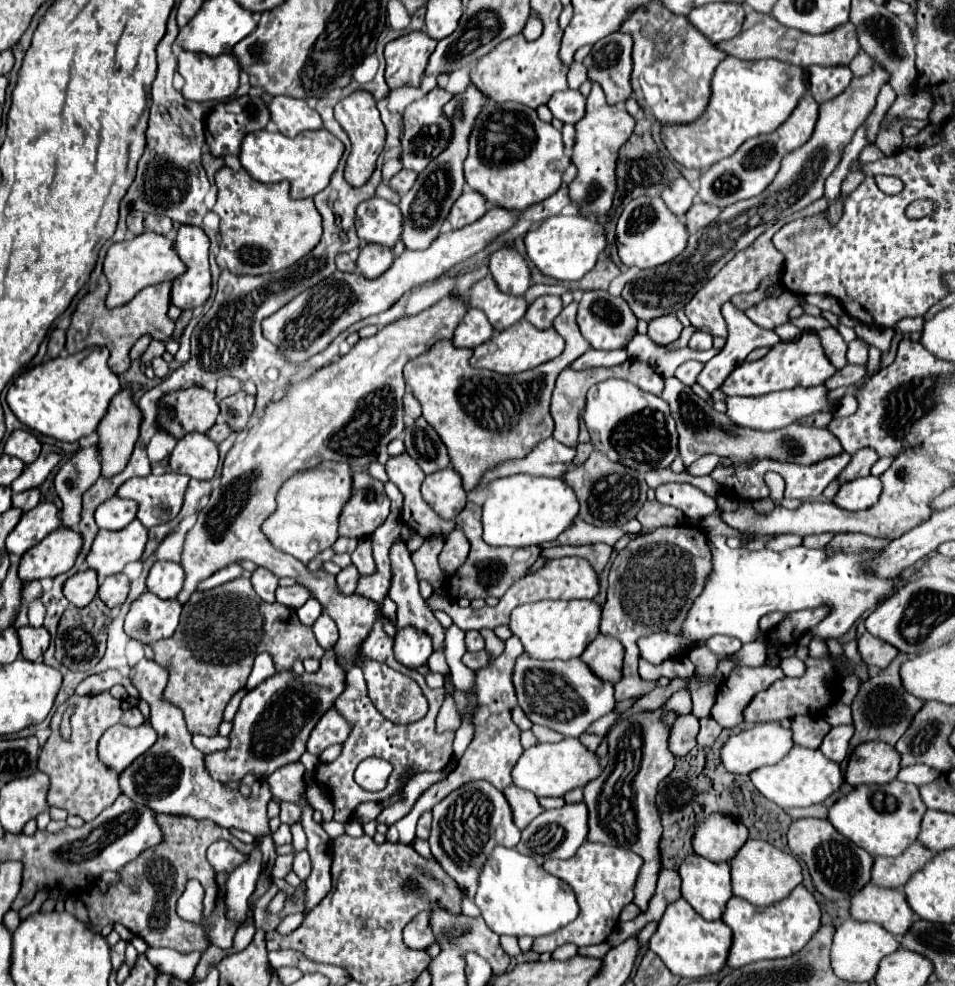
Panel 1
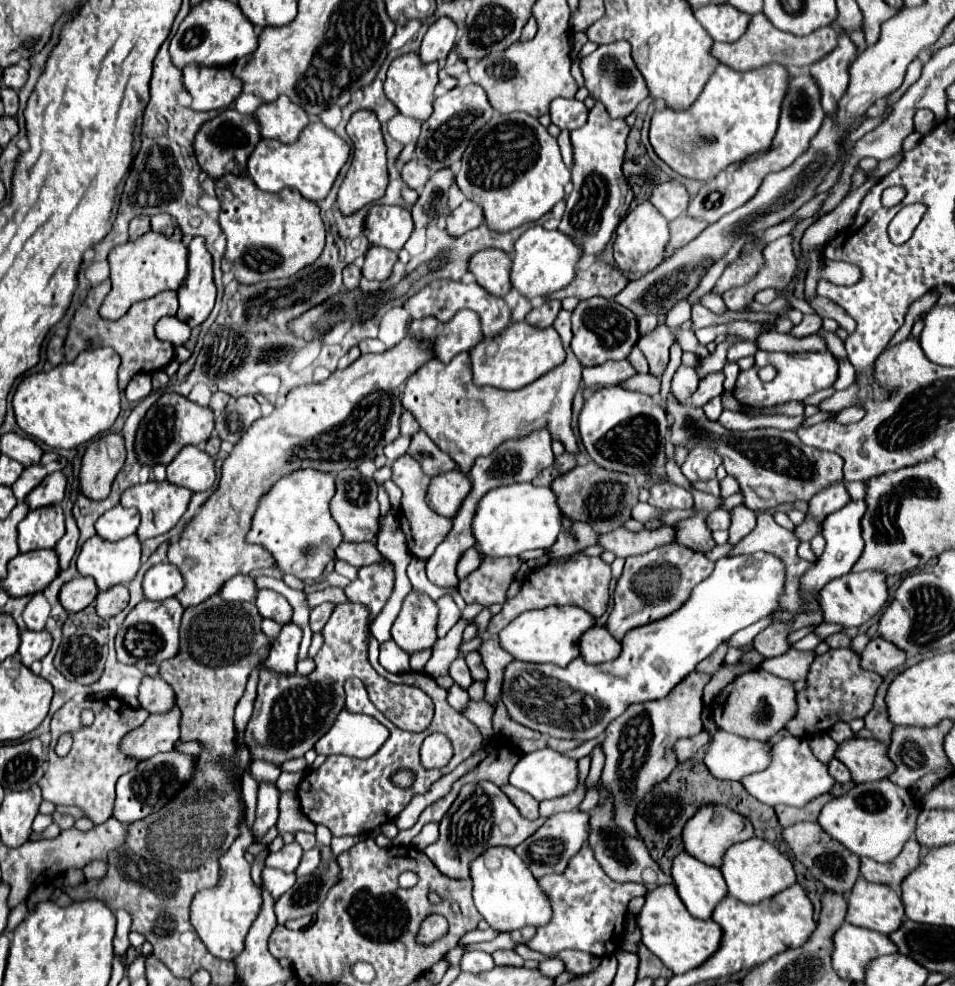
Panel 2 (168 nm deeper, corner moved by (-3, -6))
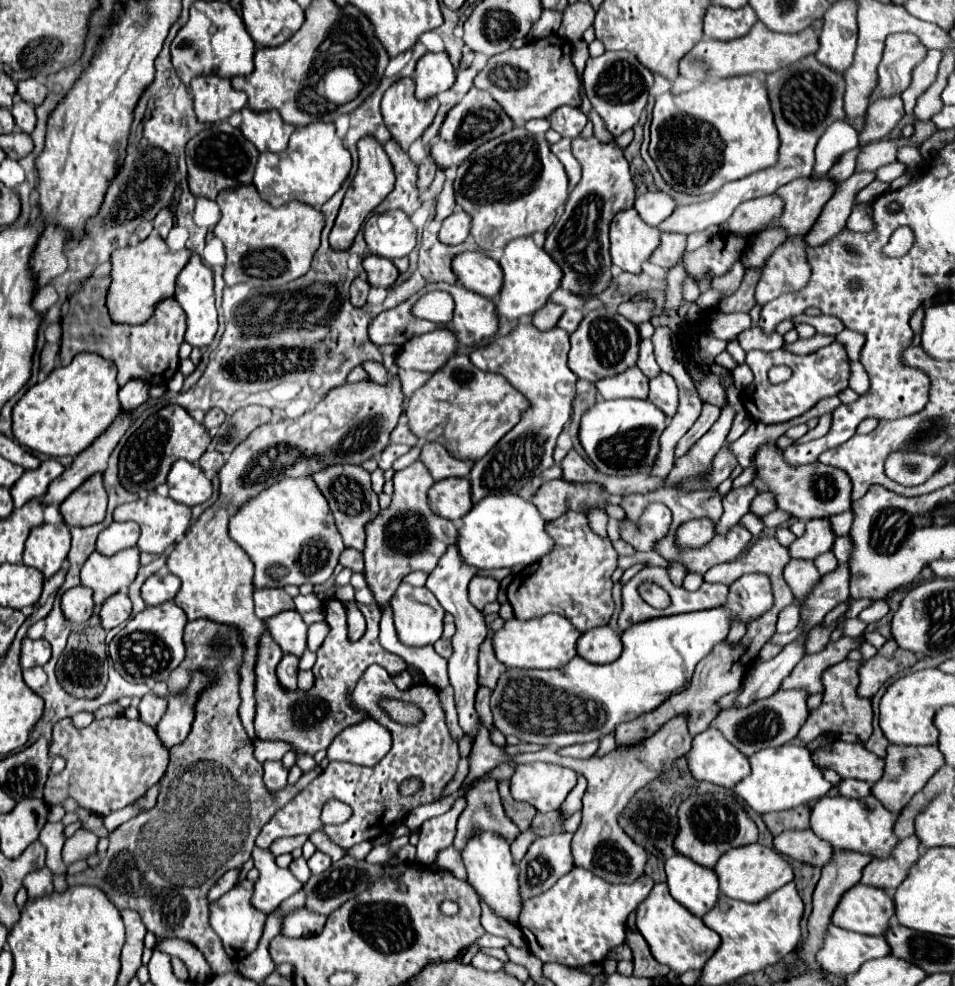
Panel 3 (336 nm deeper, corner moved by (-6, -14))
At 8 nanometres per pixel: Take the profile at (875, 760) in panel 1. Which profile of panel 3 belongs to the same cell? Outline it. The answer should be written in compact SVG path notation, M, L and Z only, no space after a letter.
M828 742L822 748L812 752L812 760L816 768L828 768L838 772L842 778L856 778L868 784L880 780L884 770L884 760L876 754L868 752L862 744L848 744L848 742Z

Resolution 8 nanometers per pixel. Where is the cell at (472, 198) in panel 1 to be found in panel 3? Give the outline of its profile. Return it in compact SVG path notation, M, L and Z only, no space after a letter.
M464 212L450 214L440 228L438 240L444 244L460 244L470 234L470 218Z

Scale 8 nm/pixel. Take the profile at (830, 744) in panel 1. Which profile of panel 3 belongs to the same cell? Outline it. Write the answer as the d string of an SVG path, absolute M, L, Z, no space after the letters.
M842 780L838 792L846 798L866 798L870 794L870 786L860 780Z

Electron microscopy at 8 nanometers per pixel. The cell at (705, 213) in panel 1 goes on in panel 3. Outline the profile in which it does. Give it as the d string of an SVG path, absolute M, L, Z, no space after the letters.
M662 232L660 234L660 246L650 256L650 262L668 270L680 262L684 252L686 252L686 236L684 234Z

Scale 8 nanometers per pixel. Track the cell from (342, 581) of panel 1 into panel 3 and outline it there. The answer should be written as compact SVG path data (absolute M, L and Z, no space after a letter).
M318 622L318 624L312 624L310 628L308 628L308 650L312 650L312 652L316 652L320 646L322 646L322 642L324 642L324 638L328 636L328 624L326 622Z

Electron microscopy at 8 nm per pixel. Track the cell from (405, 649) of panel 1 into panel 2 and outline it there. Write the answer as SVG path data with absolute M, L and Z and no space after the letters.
M411 590L391 628L391 636L397 642L397 646L407 654L431 650L433 644L437 642L435 624L437 624L435 602L429 596Z

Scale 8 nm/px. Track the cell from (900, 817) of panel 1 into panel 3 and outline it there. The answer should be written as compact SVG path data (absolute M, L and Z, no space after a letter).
M872 794L862 800L852 800L844 796L824 796L812 806L810 830L830 842L834 850L856 850L872 854L874 858L886 858L898 842L892 830L896 818L898 816L888 812Z

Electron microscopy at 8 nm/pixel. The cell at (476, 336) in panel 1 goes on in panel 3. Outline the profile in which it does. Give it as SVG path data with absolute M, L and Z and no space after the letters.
M438 328L428 334L412 336L398 352L396 364L404 370L436 372L456 352L458 340L448 328Z

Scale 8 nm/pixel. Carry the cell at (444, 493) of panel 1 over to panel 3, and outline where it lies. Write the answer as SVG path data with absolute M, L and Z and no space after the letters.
M468 478L438 480L428 492L430 508L448 520L460 520L472 508L472 490Z

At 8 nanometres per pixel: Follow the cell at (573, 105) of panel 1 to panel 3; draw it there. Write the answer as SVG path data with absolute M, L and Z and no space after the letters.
M560 106L550 114L552 130L556 130L562 138L576 138L584 130L588 118L582 114L580 108L574 106Z

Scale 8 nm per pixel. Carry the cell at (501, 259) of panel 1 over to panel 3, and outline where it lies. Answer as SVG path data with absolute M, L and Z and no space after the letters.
M462 252L452 260L456 278L472 292L494 298L502 286L502 268L484 252Z

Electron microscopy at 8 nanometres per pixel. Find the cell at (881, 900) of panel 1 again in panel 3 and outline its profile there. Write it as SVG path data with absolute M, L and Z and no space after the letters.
M854 884L832 912L830 922L858 934L882 936L888 930L888 920L894 916L892 898L874 886Z

